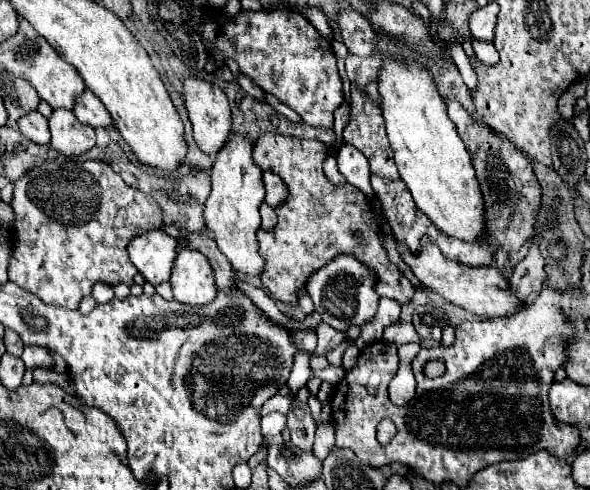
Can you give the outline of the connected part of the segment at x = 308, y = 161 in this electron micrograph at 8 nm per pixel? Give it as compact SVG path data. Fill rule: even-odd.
M275 133L261 135L253 149L255 165L279 175L289 189L287 199L275 207L275 229L257 231L259 253L267 259L265 273L261 275L267 295L289 307L299 307L299 291L307 287L307 281L315 271L339 255L355 255L375 273L375 291L379 297L389 297L399 305L409 305L415 295L415 287L405 273L389 261L387 251L383 249L381 229L375 227L377 221L371 213L369 201L357 187L335 187L329 183L321 169L327 153L329 149L321 141L293 139Z

